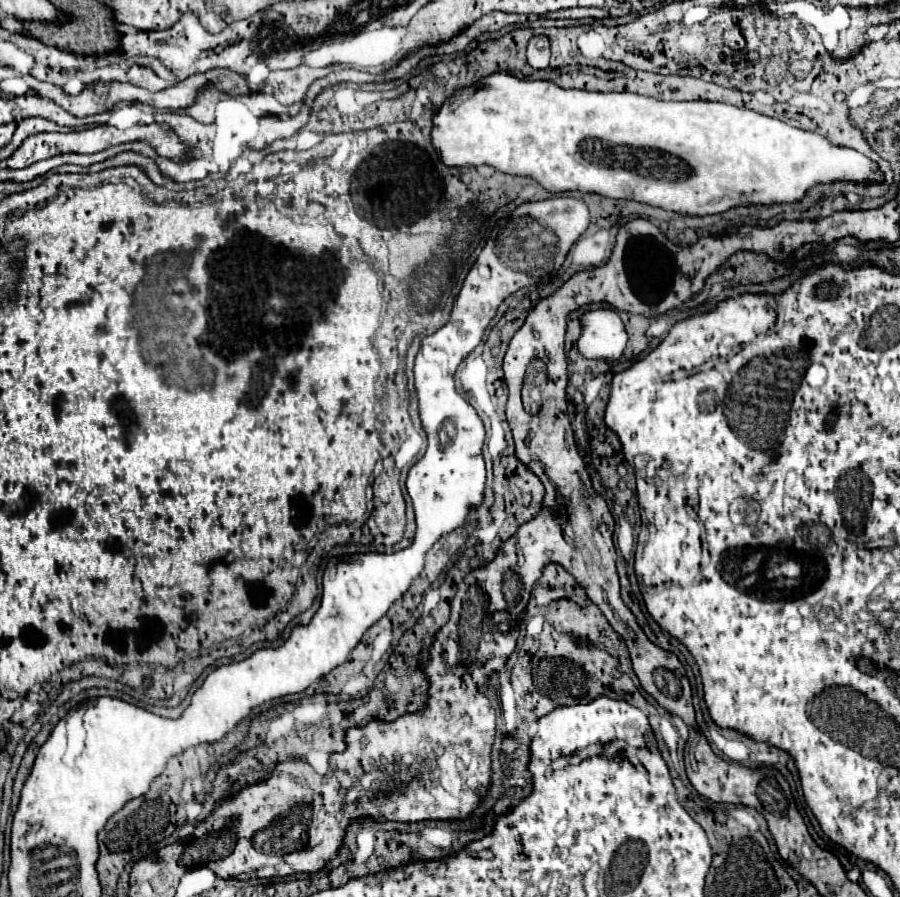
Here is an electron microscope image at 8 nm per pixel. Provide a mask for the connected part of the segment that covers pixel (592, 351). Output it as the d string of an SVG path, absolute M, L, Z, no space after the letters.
M590 309L584 315L580 315L580 325L582 325L582 333L578 337L578 349L584 357L614 361L622 355L628 337L626 337L624 325L614 309Z

